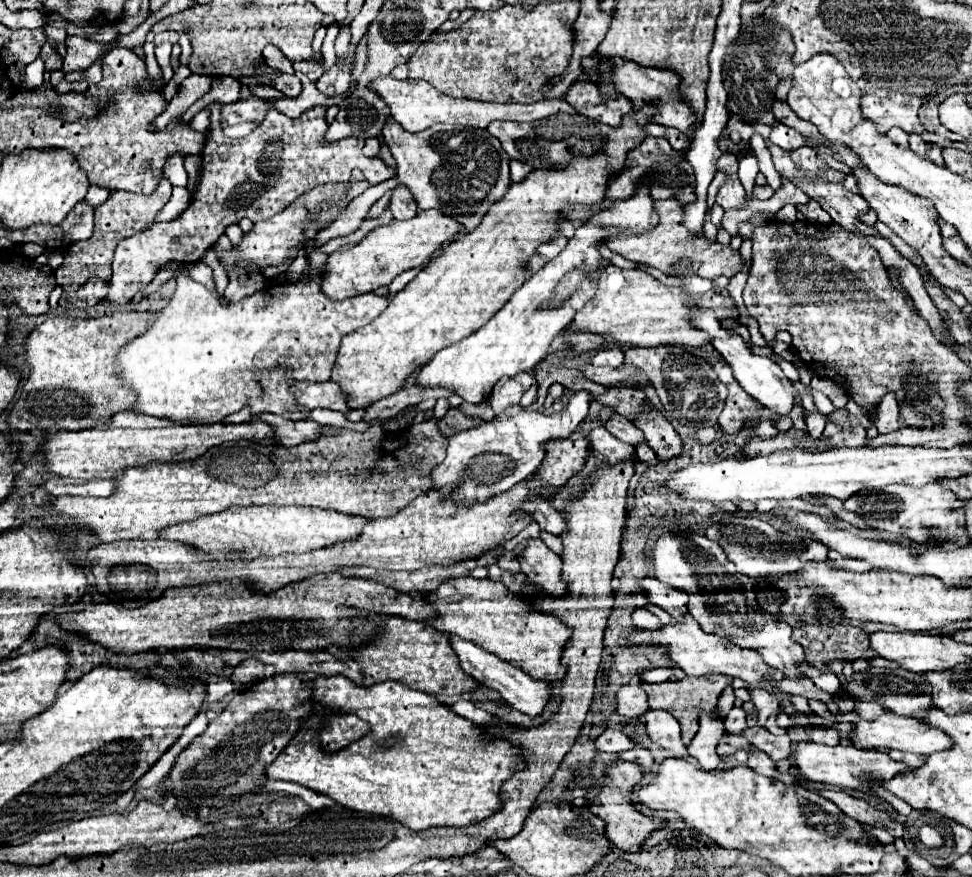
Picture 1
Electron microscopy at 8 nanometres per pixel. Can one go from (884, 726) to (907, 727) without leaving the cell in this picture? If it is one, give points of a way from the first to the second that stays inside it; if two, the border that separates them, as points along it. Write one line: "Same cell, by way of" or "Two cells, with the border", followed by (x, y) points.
Same cell, by way of (896, 731)

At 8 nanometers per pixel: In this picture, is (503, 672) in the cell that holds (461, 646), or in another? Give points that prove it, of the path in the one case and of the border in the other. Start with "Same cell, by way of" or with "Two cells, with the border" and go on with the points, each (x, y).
Same cell, by way of (483, 661)

